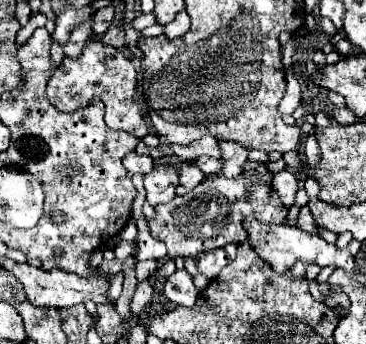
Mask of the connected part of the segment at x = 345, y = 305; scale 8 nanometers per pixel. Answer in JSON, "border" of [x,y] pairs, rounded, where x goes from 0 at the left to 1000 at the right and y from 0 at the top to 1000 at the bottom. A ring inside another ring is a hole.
{"border":[[[907,852],[902,863],[888,866],[885,881],[902,895],[929,890],[929,927],[940,924],[954,907],[956,875],[951,858],[943,852]]]}

